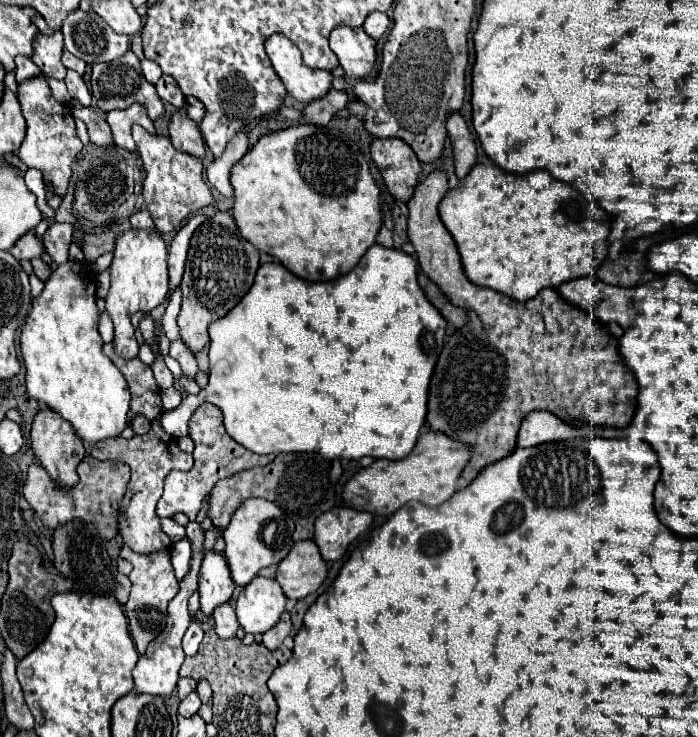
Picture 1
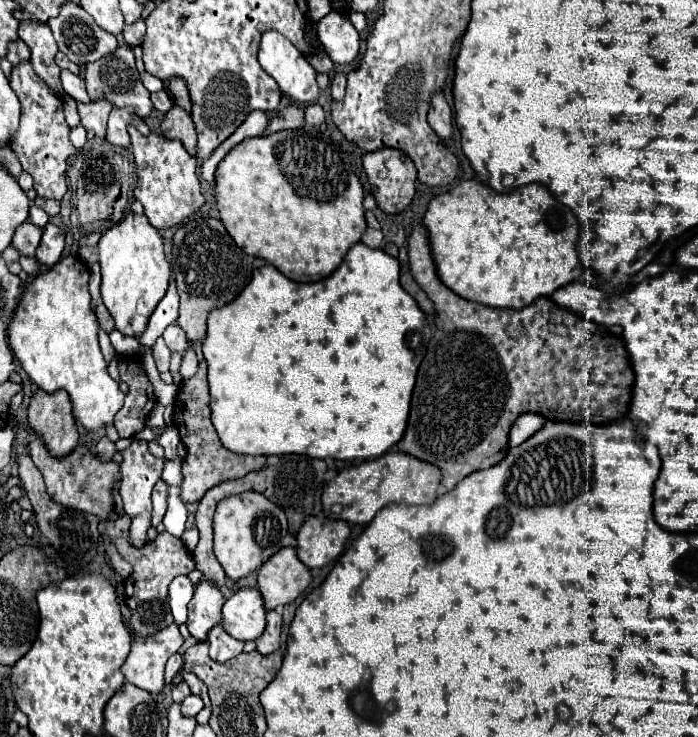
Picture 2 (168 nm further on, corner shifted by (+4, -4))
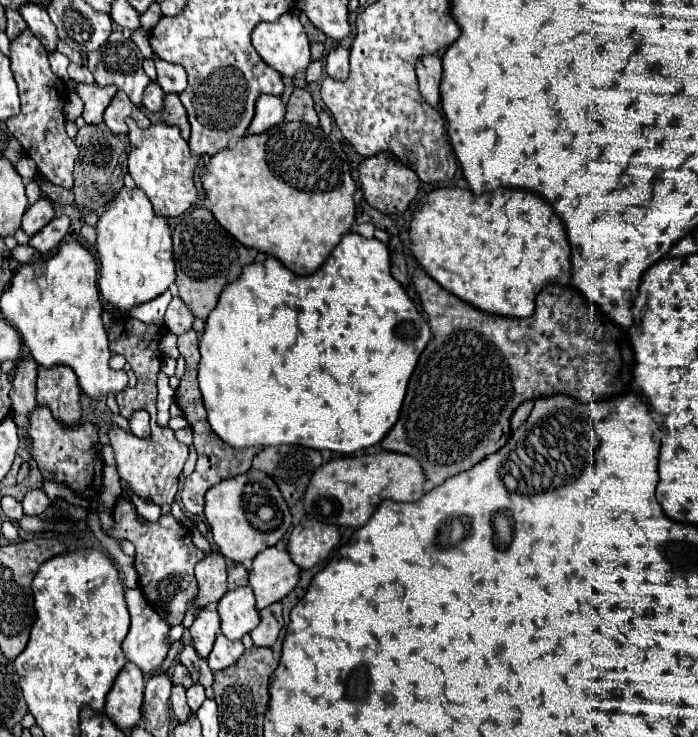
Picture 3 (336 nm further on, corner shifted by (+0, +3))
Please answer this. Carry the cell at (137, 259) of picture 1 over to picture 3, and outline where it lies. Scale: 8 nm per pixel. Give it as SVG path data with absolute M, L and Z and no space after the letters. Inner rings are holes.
M118 190L116 198L100 214L96 232L96 250L100 260L98 288L102 298L116 310L130 314L132 308L164 294L174 282L176 274L168 222L154 214L152 204L142 190Z

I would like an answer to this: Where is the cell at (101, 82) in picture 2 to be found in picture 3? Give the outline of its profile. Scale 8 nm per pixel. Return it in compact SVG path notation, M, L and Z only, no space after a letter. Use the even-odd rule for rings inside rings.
M114 30L104 46L100 46L96 52L88 54L88 64L86 66L94 74L96 84L100 84L100 86L110 86L110 84L116 86L118 90L126 92L128 98L138 108L142 108L142 94L144 94L146 86L150 84L150 78L142 70L142 62L144 62L144 56L138 50L138 46L132 40L124 38L124 34L120 30Z

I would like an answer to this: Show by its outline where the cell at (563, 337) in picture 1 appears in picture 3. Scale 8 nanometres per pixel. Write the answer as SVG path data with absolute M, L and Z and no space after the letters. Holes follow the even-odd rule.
M420 266L416 268L412 282L432 328L432 340L420 354L418 366L408 382L400 418L380 446L390 452L414 456L422 464L426 478L434 484L442 484L498 452L510 438L510 416L526 400L566 394L580 402L600 402L630 390L634 352L628 334L612 320L604 318L602 310L598 314L590 304L586 310L586 300L574 288L556 284L546 286L536 296L536 310L530 318L508 318L480 312L472 304L456 298Z

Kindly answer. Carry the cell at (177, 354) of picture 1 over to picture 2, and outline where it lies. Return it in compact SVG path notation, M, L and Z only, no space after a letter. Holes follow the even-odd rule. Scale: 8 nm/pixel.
M170 323L164 331L164 341L168 345L170 351L176 351L180 355L184 355L184 351L188 349L188 339L186 339L186 333L178 327L178 323Z

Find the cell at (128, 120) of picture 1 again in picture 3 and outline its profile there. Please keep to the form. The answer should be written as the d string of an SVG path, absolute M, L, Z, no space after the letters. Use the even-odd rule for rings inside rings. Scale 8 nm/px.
M116 92L116 96L112 98L110 106L104 112L104 122L114 134L128 134L128 126L124 122L128 116L132 116L140 128L150 126L150 120L146 118L146 114L138 106L134 106L124 92Z

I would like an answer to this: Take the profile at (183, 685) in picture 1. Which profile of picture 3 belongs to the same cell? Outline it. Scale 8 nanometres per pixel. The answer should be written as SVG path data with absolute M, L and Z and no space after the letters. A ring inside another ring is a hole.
M178 664L178 666L174 668L174 674L172 674L172 682L174 682L174 684L180 684L180 686L184 686L184 688L190 688L190 686L192 686L190 674L188 674L188 670L186 670L182 664Z

